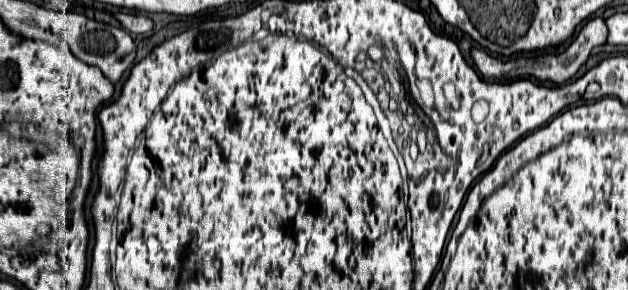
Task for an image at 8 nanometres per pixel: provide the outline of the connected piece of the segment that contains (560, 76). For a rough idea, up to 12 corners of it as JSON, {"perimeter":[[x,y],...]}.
{"perimeter":[[591,18],[561,54],[501,62],[473,48],[485,78],[561,85],[605,44],[605,18]]}

